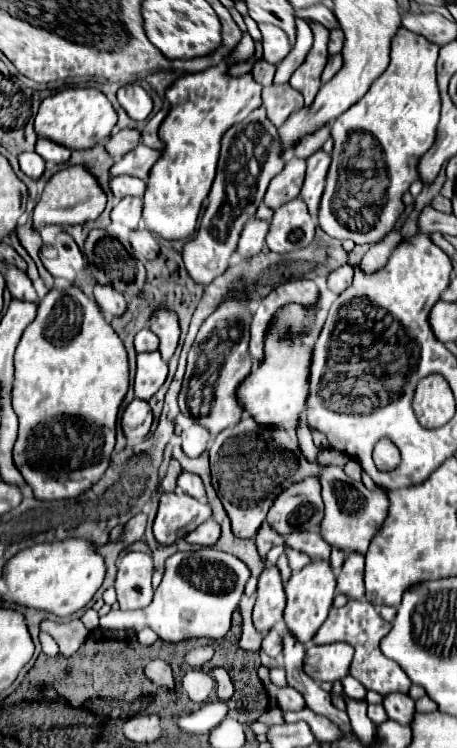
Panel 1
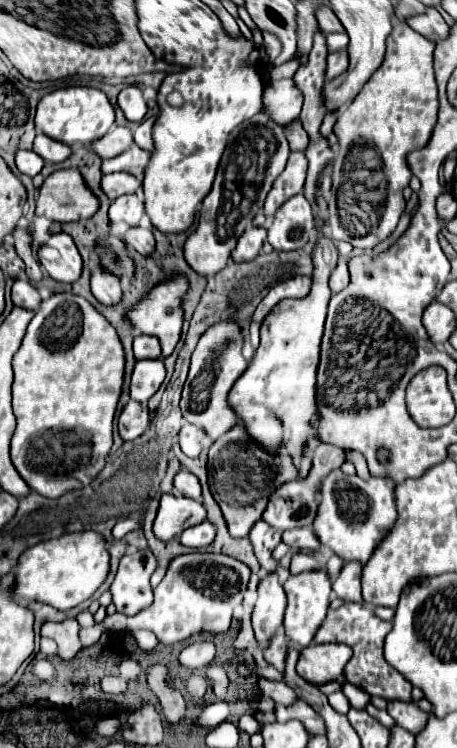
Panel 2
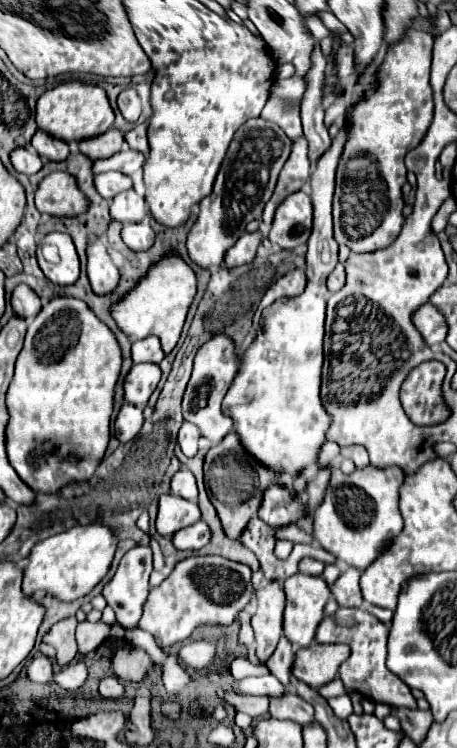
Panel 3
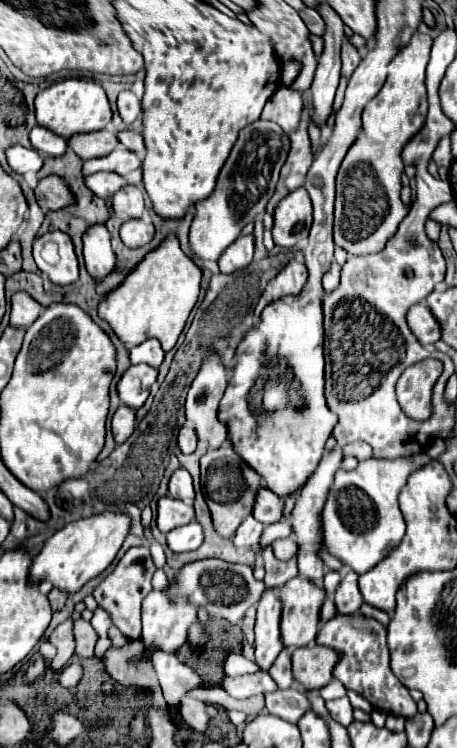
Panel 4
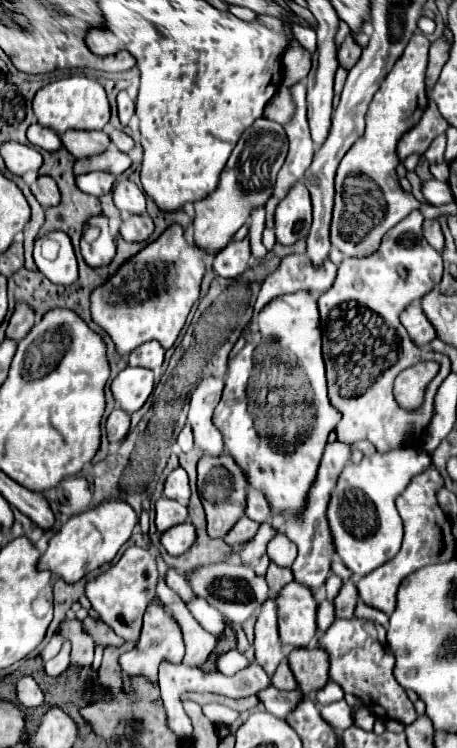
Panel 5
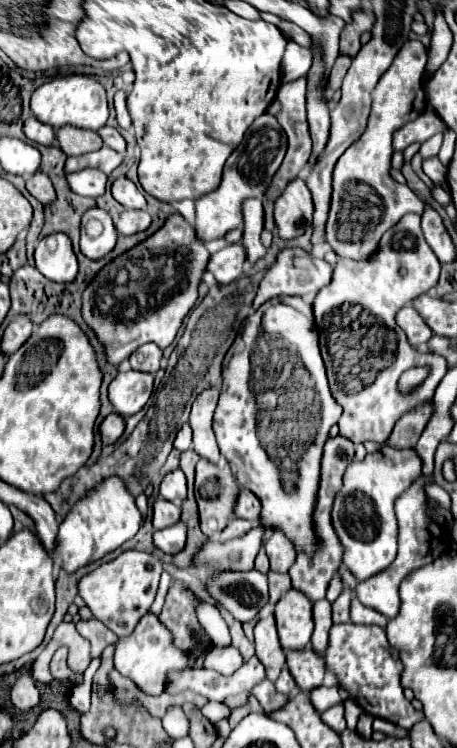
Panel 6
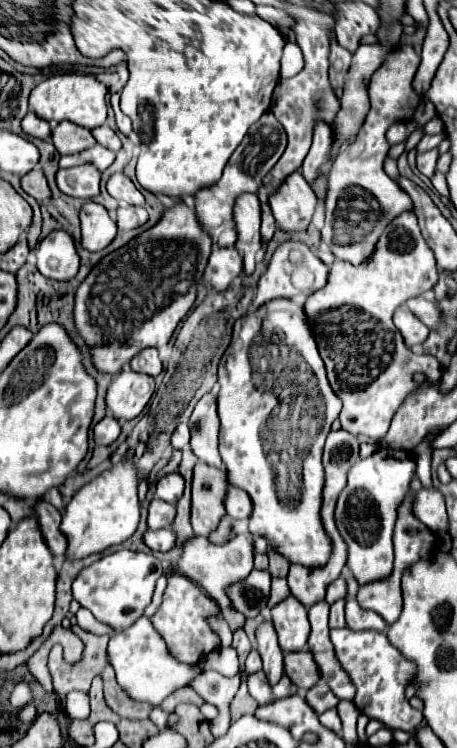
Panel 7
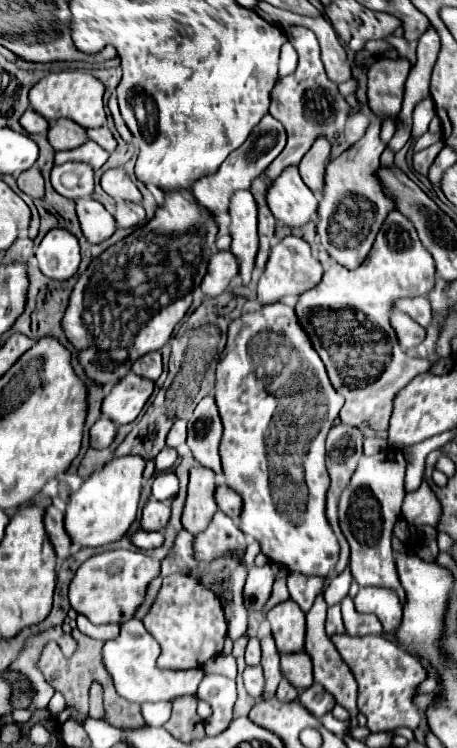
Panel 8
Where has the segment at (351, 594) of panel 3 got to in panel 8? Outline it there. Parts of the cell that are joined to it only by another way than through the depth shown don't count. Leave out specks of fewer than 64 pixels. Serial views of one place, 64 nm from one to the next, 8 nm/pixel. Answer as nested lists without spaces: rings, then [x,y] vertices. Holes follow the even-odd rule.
[[[330,606],[328,608],[328,618],[326,618],[326,634],[328,638],[332,638],[332,634],[344,634],[344,624],[342,624],[342,616],[340,616],[340,606]]]

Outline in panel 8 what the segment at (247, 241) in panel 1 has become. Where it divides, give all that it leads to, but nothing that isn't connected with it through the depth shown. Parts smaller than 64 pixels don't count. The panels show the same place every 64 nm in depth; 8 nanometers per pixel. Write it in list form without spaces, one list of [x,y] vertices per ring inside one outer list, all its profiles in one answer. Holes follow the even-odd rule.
[[[232,252],[212,254],[210,264],[208,264],[208,272],[200,284],[202,294],[208,298],[220,296],[228,288],[234,274],[238,274],[238,262]]]

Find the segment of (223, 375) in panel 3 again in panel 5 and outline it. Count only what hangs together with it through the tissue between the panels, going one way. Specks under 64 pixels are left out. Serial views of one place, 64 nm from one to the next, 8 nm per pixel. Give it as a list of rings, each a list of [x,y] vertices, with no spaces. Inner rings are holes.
[[[204,378],[190,396],[188,422],[194,432],[194,444],[210,456],[220,456],[224,452],[220,432],[212,424],[212,412],[220,402],[222,388],[224,388],[222,380]]]

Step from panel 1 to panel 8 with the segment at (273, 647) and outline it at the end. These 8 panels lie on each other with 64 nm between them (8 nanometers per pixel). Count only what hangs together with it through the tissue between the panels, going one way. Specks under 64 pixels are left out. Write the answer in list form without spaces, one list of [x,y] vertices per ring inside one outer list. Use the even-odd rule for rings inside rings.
[[[282,678],[282,680],[280,680],[280,686],[278,686],[278,690],[276,690],[276,698],[278,698],[280,702],[294,702],[296,696],[298,696],[298,690],[296,690],[286,678]]]

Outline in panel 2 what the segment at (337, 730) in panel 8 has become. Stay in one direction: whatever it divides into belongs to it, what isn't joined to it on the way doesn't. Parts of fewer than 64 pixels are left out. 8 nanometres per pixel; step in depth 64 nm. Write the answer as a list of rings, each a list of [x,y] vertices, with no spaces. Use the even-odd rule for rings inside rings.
[[[342,692],[330,694],[328,700],[330,700],[330,706],[332,706],[336,712],[340,712],[340,714],[346,714],[346,712],[350,710],[350,702],[348,702],[348,698],[346,698]]]

